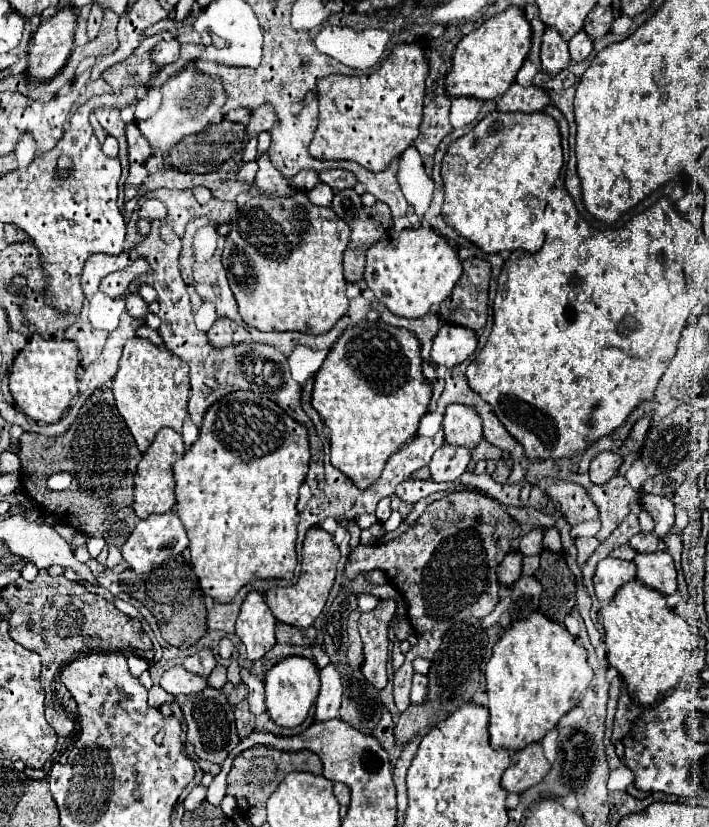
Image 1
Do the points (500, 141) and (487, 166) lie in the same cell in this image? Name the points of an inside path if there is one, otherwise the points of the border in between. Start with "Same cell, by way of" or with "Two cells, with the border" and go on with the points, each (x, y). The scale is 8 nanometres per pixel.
Same cell, by way of (487, 151)

